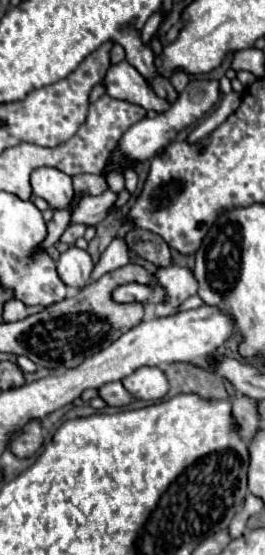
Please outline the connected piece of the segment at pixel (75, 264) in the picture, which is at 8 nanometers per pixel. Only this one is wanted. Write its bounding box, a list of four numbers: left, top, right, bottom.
[57,247,95,289]

